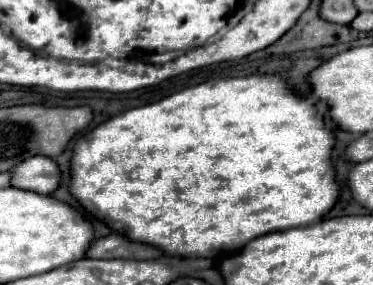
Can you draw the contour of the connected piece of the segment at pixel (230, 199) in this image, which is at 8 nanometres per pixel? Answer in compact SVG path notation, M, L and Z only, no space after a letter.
M248 75L248 77L230 77L230 79L210 79L196 87L186 87L178 93L172 93L156 103L142 105L130 111L124 111L116 117L94 127L90 133L80 137L74 145L72 167L70 167L70 193L80 201L80 205L90 211L94 217L102 219L108 227L118 233L124 233L132 241L144 241L164 249L168 255L184 257L216 257L222 251L234 251L244 247L248 241L300 225L312 225L320 221L338 201L340 185L334 169L332 151L336 147L334 133L326 127L324 117L320 115L316 103L298 95L282 75Z

